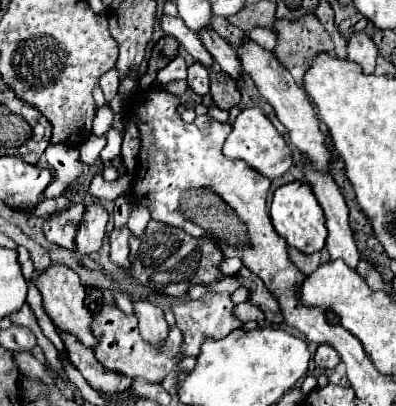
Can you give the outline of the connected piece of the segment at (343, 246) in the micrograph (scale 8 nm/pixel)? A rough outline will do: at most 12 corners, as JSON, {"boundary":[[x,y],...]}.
{"boundary":[[303,157],[303,175],[327,217],[331,259],[357,269],[349,211],[331,175]]}

